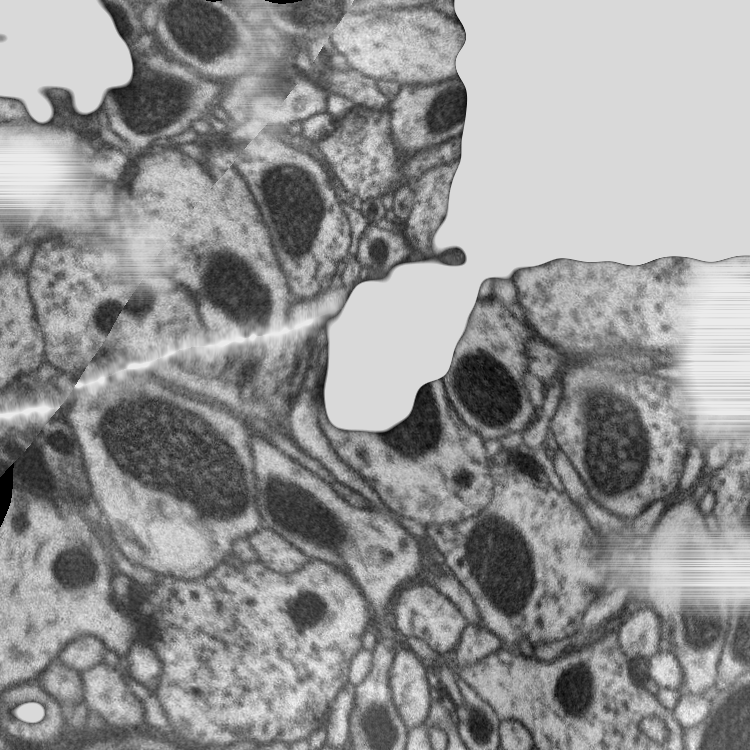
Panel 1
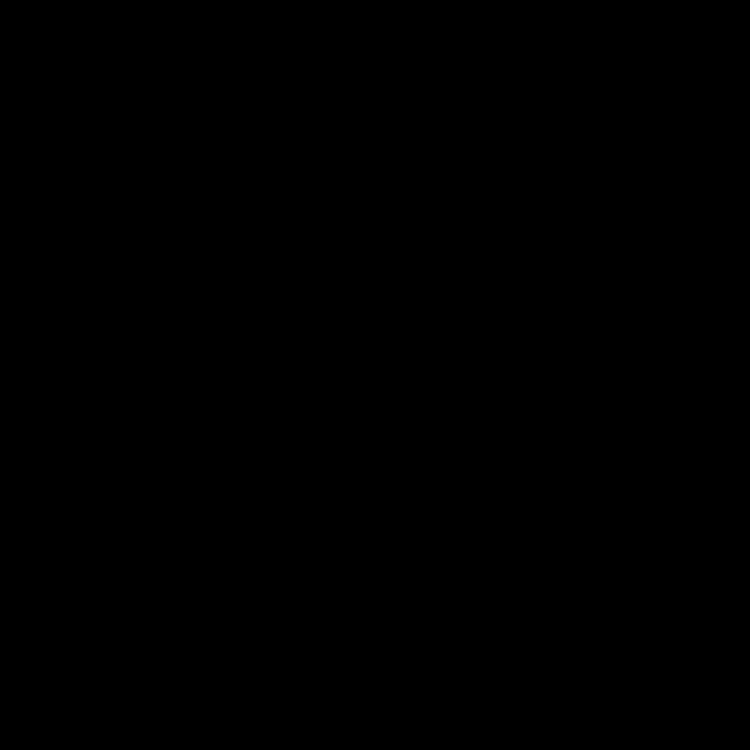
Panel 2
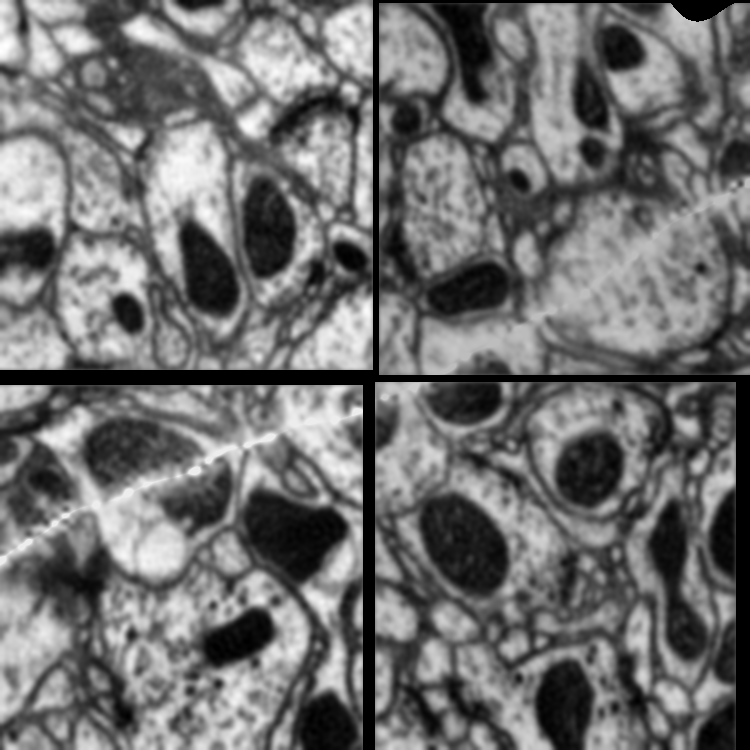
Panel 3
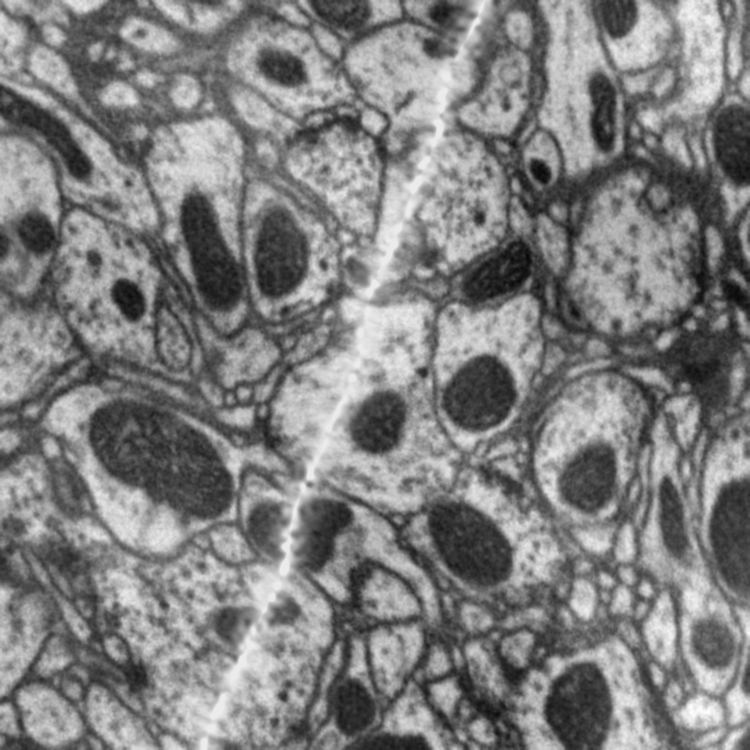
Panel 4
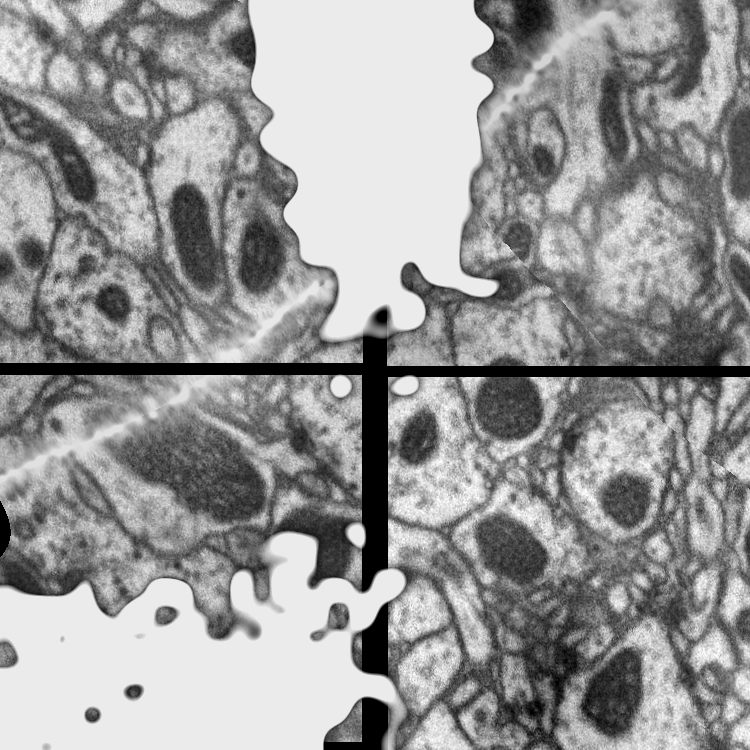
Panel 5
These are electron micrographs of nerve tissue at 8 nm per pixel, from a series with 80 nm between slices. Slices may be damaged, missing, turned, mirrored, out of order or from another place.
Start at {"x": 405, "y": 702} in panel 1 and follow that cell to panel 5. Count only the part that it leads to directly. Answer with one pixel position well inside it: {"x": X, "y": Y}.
{"x": 433, "y": 666}

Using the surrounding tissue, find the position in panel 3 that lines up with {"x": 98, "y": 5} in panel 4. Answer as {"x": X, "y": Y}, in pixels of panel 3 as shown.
{"x": 109, "y": 8}

